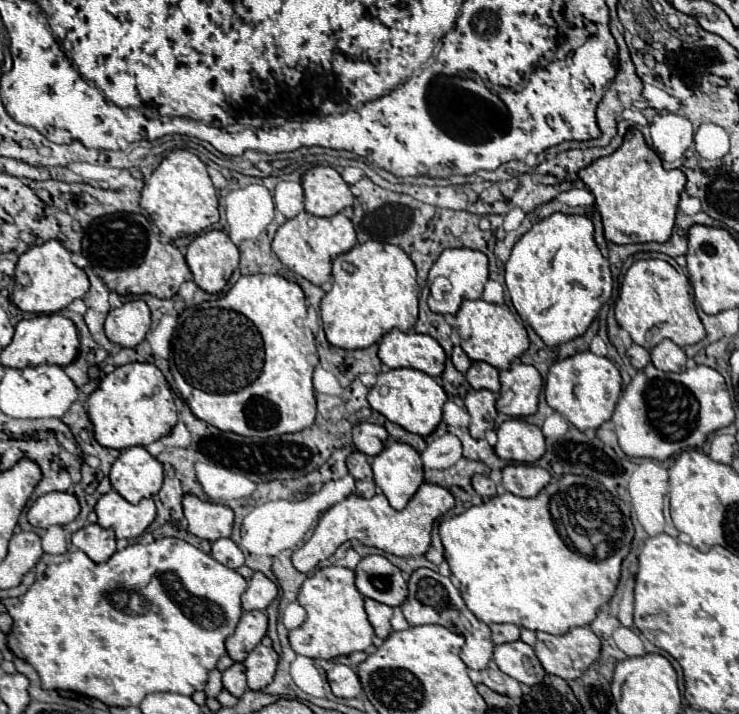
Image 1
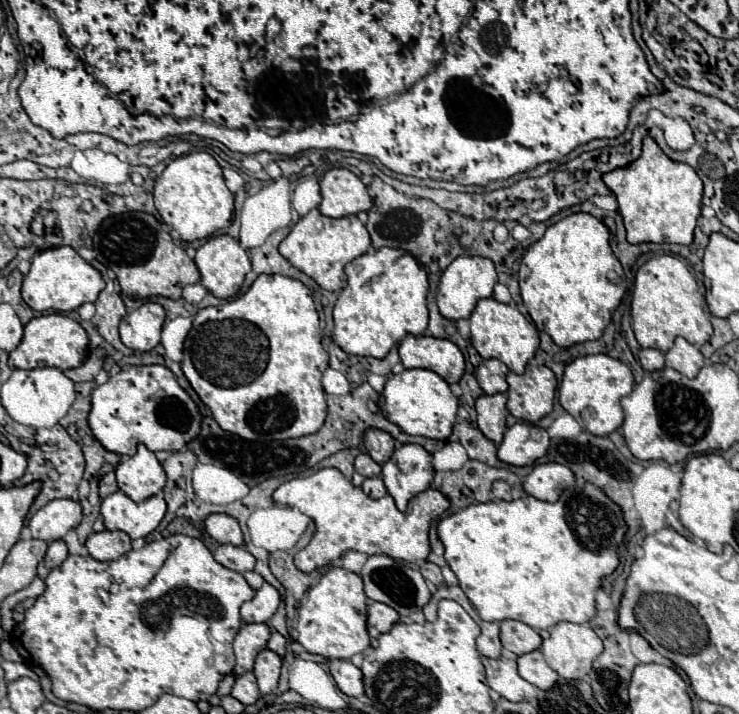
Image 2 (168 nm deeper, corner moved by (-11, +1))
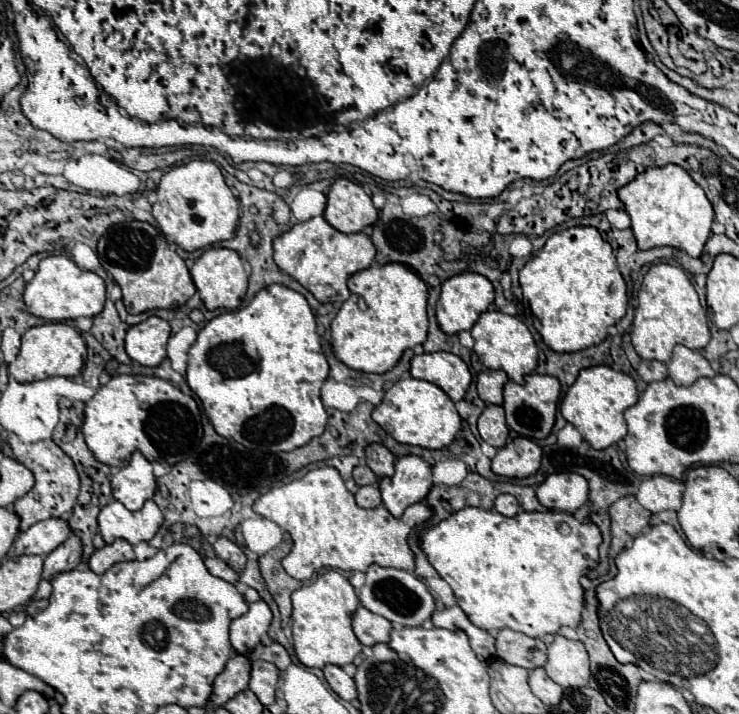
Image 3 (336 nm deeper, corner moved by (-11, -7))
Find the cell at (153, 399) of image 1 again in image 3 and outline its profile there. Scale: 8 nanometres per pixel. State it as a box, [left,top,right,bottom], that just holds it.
[83,375,201,467]

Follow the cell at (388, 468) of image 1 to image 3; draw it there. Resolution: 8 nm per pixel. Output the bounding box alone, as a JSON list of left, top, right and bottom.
[379,455,431,517]

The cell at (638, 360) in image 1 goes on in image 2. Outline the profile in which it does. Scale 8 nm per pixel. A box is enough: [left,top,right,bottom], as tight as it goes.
[639,349,665,371]

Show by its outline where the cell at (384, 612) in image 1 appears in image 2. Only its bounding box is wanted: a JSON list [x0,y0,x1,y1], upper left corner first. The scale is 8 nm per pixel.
[367,601,399,639]

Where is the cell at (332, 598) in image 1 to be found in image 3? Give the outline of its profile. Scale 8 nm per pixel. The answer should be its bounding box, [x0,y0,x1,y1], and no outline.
[293,571,361,667]

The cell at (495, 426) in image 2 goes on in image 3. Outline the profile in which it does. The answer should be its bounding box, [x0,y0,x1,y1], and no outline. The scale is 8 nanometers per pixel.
[477,405,509,447]

